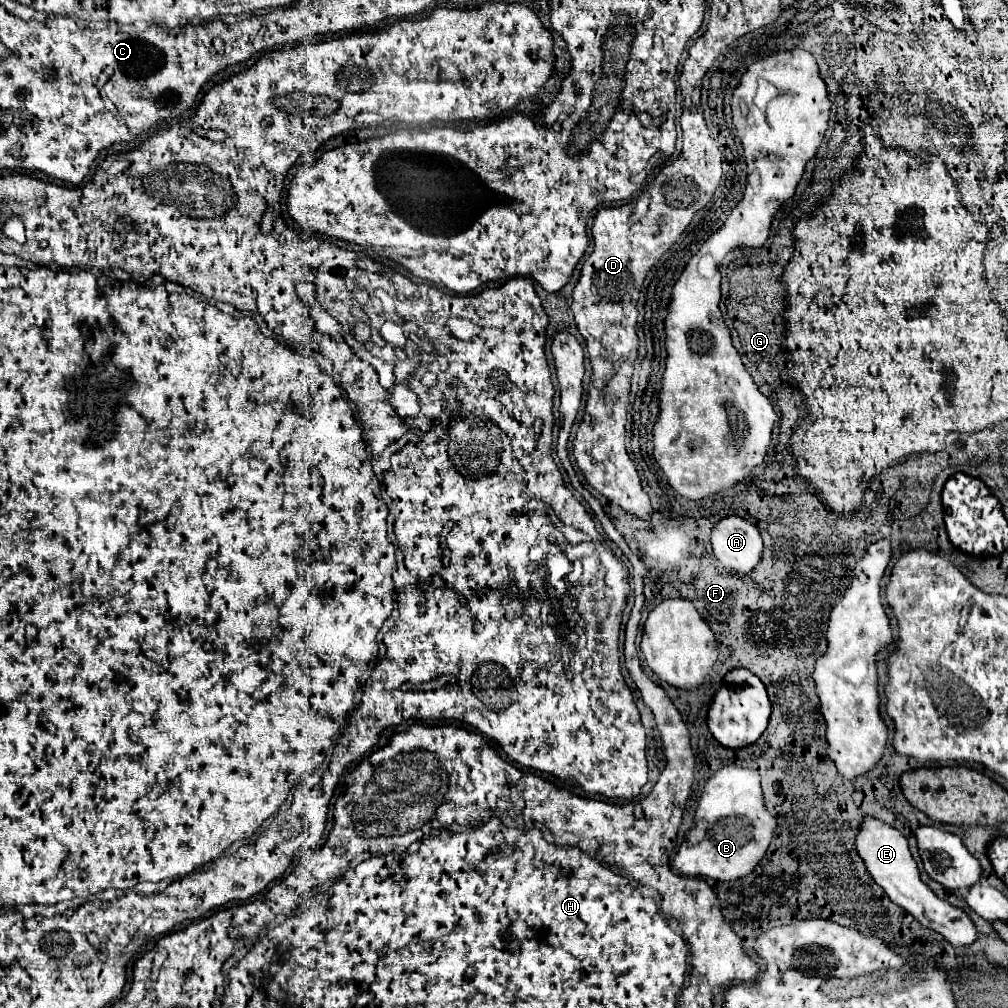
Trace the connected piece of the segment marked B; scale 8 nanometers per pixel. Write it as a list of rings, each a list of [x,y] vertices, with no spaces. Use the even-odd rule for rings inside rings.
[[[724,766],[704,786],[698,800],[698,818],[708,820],[706,838],[694,846],[680,846],[674,856],[674,868],[682,876],[736,880],[748,876],[764,858],[776,832],[776,818],[766,810],[760,776],[756,770],[740,766]]]

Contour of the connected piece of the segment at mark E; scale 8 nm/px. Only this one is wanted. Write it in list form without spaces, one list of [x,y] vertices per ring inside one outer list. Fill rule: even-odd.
[[[866,816],[860,832],[856,834],[856,850],[862,856],[866,870],[884,888],[884,892],[890,896],[890,900],[894,904],[898,904],[900,908],[904,908],[906,912],[910,912],[922,926],[942,934],[952,946],[970,946],[978,940],[978,930],[976,930],[974,922],[970,920],[970,916],[962,908],[950,904],[948,900],[938,898],[920,880],[920,872],[910,854],[908,840],[896,828],[884,824],[882,820]]]

